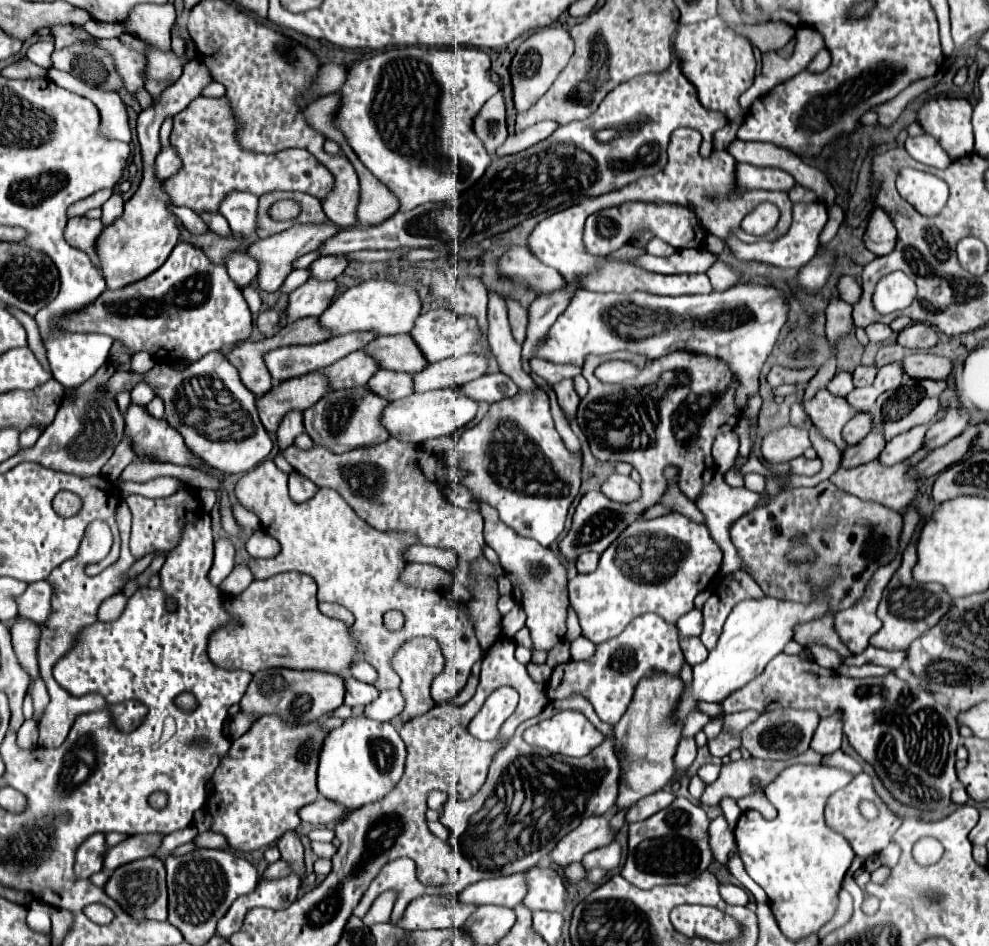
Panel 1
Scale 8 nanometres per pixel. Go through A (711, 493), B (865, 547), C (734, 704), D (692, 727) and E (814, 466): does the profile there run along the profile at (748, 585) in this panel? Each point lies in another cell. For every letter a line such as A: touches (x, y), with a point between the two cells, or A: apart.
A: touches (732, 572)
B: touches (756, 581)
C: apart
D: apart
E: apart

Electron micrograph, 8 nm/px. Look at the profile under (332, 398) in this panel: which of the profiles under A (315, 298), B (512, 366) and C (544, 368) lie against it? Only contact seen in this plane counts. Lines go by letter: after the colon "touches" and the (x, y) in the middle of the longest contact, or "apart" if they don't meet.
A: apart
B: apart
C: apart

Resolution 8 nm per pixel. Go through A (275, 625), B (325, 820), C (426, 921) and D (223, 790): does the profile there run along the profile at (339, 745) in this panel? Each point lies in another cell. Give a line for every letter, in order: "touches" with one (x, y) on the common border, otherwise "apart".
A: apart
B: touches (334, 800)
C: apart
D: touches (317, 764)

